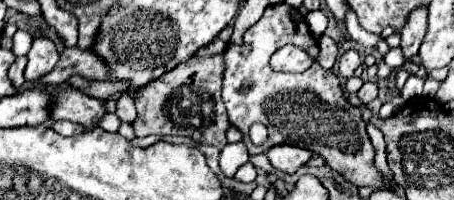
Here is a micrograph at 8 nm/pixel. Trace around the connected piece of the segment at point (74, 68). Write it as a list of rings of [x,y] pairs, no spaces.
[[[78,46],[74,48],[64,48],[64,52],[60,54],[58,66],[54,66],[54,70],[50,70],[50,74],[46,74],[46,78],[40,78],[38,82],[42,84],[62,84],[66,82],[68,76],[72,74],[80,74],[84,78],[92,78],[92,80],[106,80],[108,78],[108,68],[106,64],[92,54],[90,50],[82,50]]]

